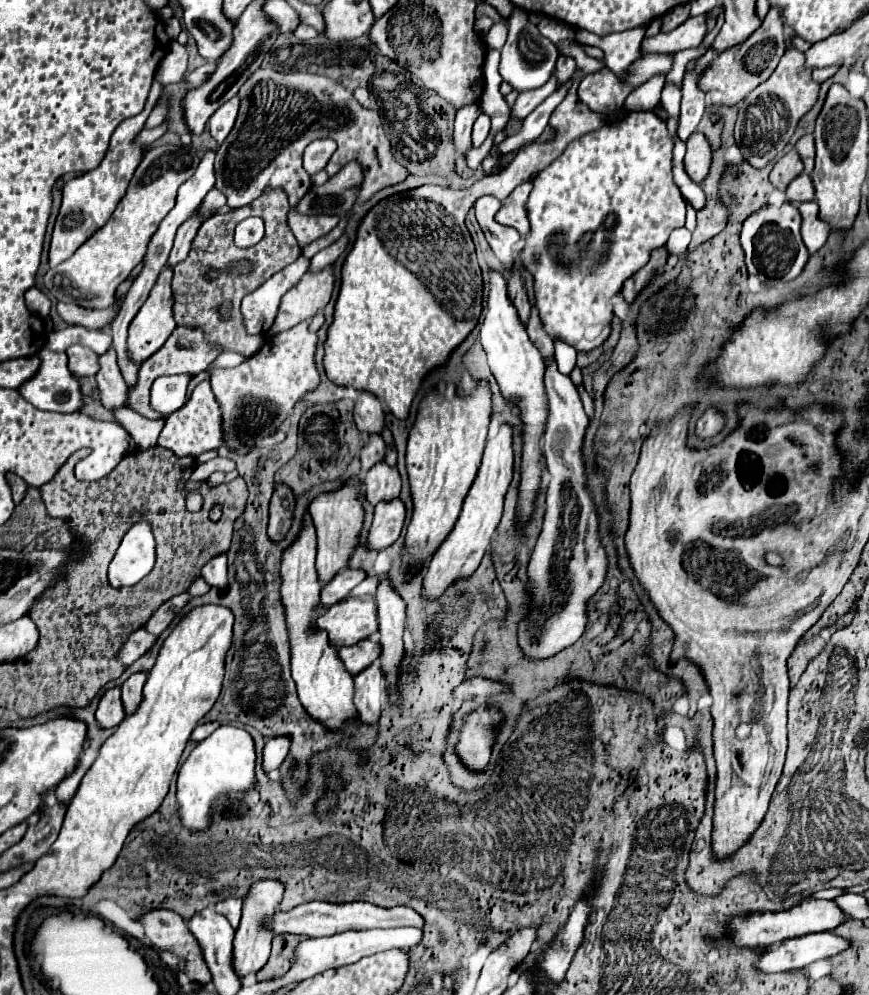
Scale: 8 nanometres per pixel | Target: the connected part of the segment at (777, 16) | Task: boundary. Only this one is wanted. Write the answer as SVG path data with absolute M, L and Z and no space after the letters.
M772 6L770 12L766 14L762 26L752 34L752 38L748 38L742 46L730 48L726 52L722 52L722 56L714 58L710 68L700 78L700 88L706 92L706 98L710 104L716 104L716 106L738 104L758 84L762 84L764 80L770 78L770 74L776 70L784 52L786 52L786 44L784 44L782 12L776 6Z

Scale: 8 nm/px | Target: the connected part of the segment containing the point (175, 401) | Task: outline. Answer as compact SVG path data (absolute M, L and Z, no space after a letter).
M178 374L178 376L160 376L152 384L150 402L158 412L170 412L178 410L188 402L188 384L192 376L190 374Z

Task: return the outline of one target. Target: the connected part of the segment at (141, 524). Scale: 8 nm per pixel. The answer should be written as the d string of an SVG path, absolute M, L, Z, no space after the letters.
M148 520L134 522L124 534L110 566L108 582L112 588L134 586L154 566L154 534Z

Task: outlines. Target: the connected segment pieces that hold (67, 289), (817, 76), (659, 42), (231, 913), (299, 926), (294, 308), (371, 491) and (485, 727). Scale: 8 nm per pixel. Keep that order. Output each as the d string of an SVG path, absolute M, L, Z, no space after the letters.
M166 144L150 148L140 162L126 196L120 200L112 218L100 228L72 258L50 268L44 276L48 292L60 302L72 302L84 308L108 308L116 302L116 288L144 260L146 248L166 214L174 208L178 188L196 172L198 154L184 144Z
M842 62L832 64L832 66L826 66L826 68L818 68L818 70L814 70L814 72L812 72L812 78L814 78L816 82L824 82L824 80L832 78L832 76L840 70L840 66L842 66Z
M706 16L688 18L684 24L680 24L676 30L668 34L656 34L652 38L646 38L642 42L642 50L646 52L660 52L660 54L674 54L686 48L696 48L702 44L706 28Z
M224 898L220 902L216 902L216 912L224 914L228 918L228 922L232 924L232 928L238 928L240 916L242 916L242 898Z
M308 902L300 904L288 912L276 910L274 916L264 924L266 930L270 930L274 936L280 934L298 934L308 938L318 936L332 936L346 930L366 930L366 928L400 928L400 926L424 926L424 920L418 912L396 906L396 908L380 908L372 906L368 902L348 902L348 904L330 904L330 902Z
M326 266L320 272L306 272L298 280L298 284L284 294L278 318L274 320L274 326L270 328L268 334L270 336L280 334L284 330L290 330L302 320L314 318L314 314L324 310L324 306L330 302L334 284L336 276L332 266Z
M386 462L376 464L364 474L366 500L376 506L378 502L390 502L400 494L400 474L398 468L390 468Z
M478 706L464 716L464 724L454 748L460 762L468 770L484 772L488 768L502 718L502 712L488 706Z

